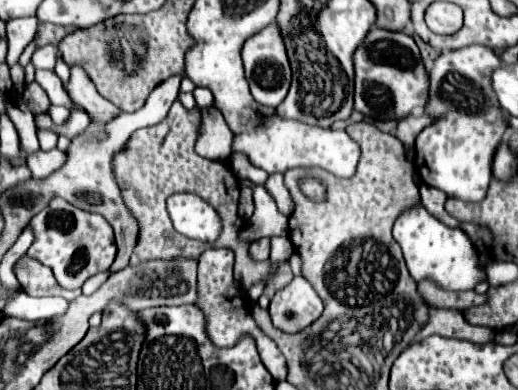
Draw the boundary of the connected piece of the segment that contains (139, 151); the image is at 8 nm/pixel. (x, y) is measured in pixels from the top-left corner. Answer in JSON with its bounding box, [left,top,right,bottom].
[117,99,293,290]

